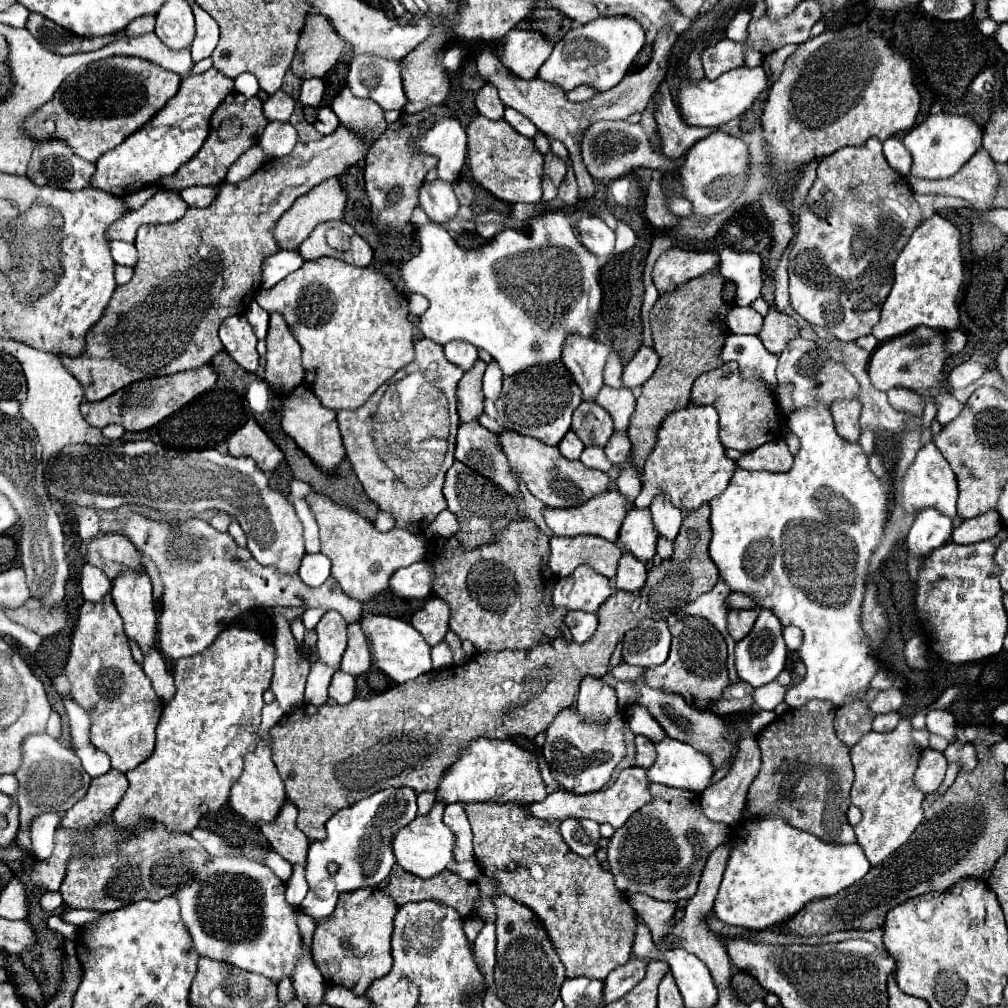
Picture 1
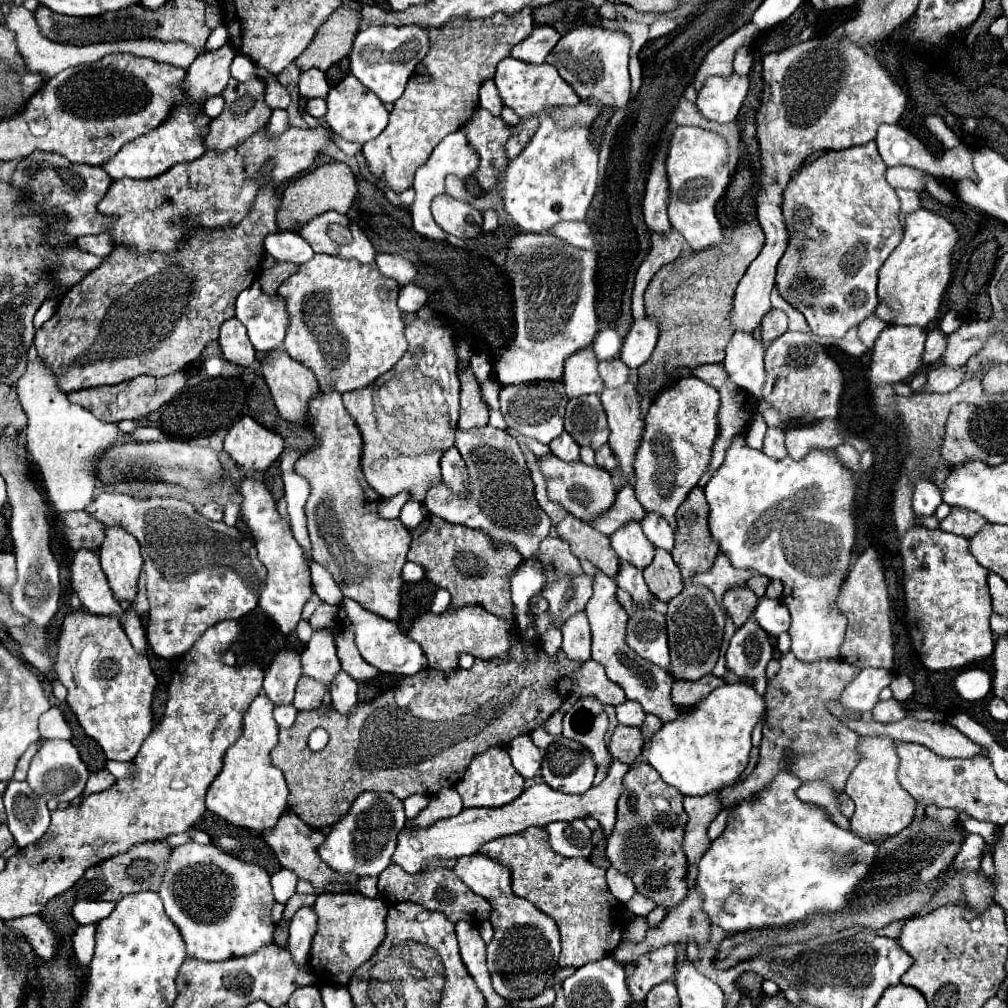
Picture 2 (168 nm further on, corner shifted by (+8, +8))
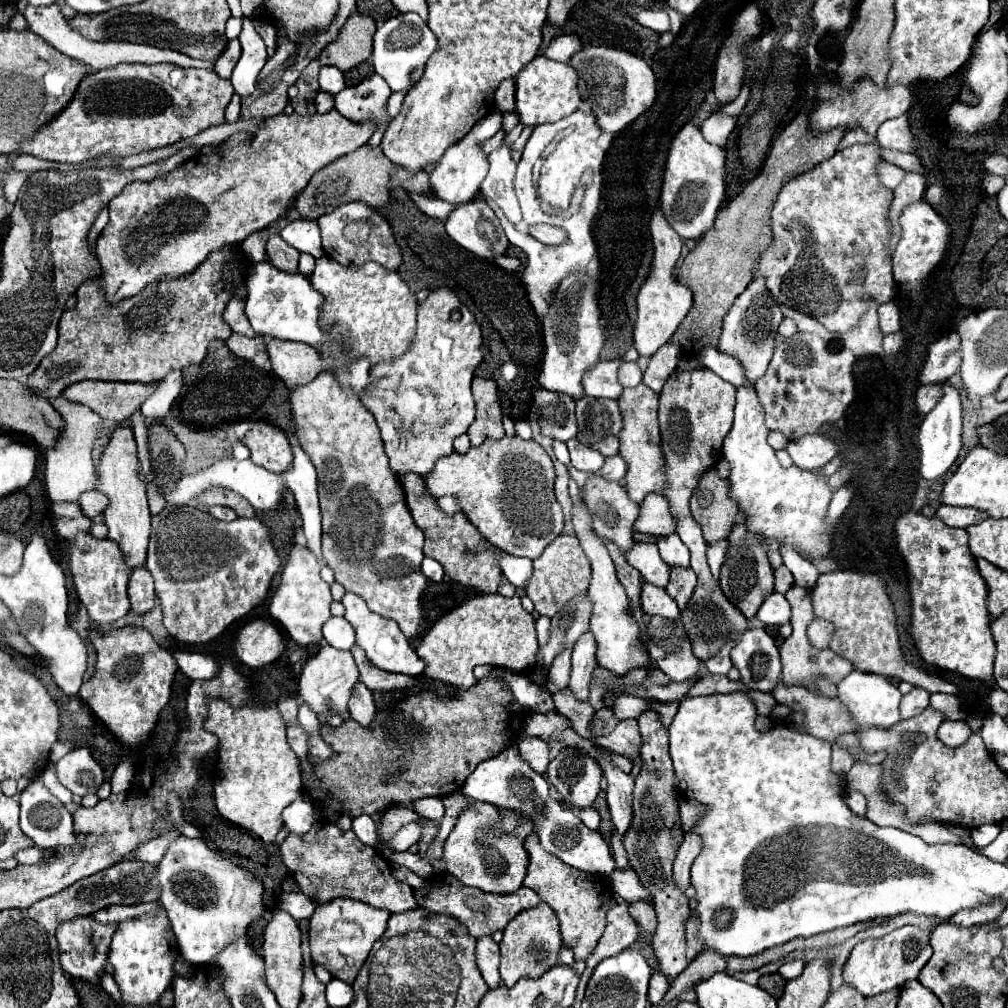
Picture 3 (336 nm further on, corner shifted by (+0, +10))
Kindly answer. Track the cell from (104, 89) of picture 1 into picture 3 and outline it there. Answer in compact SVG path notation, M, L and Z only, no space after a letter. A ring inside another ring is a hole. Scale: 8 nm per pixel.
M117 64L115 68L99 70L93 74L87 74L71 98L71 102L57 114L53 116L51 122L43 124L39 132L27 140L23 140L19 152L21 154L31 154L43 160L53 160L53 162L67 162L67 164L81 164L87 160L97 160L101 156L113 156L113 158L125 158L133 156L145 150L155 150L163 148L169 144L175 144L185 138L193 138L201 130L213 126L213 124L223 124L223 112L233 96L233 86L231 80L219 78L213 70L185 70L185 82L177 88L169 84L169 72L173 70L171 64Z

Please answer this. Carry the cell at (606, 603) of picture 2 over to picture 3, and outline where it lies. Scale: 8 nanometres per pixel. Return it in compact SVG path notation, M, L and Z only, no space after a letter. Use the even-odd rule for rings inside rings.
M583 502L579 506L573 506L573 526L593 570L591 586L587 590L587 594L593 600L593 614L591 614L589 630L595 634L595 640L597 640L599 666L615 672L617 676L623 676L631 668L637 668L637 666L653 672L649 652L647 648L643 648L643 642L639 640L639 624L635 624L635 618L631 616L631 612L627 612L627 608L631 608L631 600L627 600L627 594L623 592L623 584L619 584L619 578L615 576L615 566L613 566L613 560L607 548L603 546L603 540L591 528L591 516Z

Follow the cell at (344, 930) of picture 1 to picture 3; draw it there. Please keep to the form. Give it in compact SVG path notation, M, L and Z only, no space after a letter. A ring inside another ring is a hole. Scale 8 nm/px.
M331 900L331 904L321 904L315 908L309 924L309 944L313 962L323 964L333 978L347 984L355 980L361 966L365 964L373 944L387 930L387 920L391 912L381 908L371 908L359 900Z

